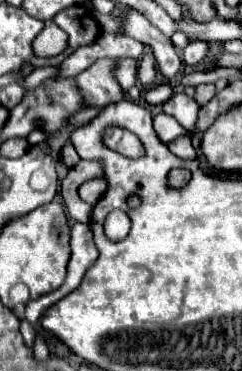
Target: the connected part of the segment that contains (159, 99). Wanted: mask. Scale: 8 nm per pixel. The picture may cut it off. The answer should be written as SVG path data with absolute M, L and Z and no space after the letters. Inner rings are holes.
M157 85L153 89L149 89L145 93L145 101L151 105L161 105L163 101L167 101L173 95L173 89L169 85Z

